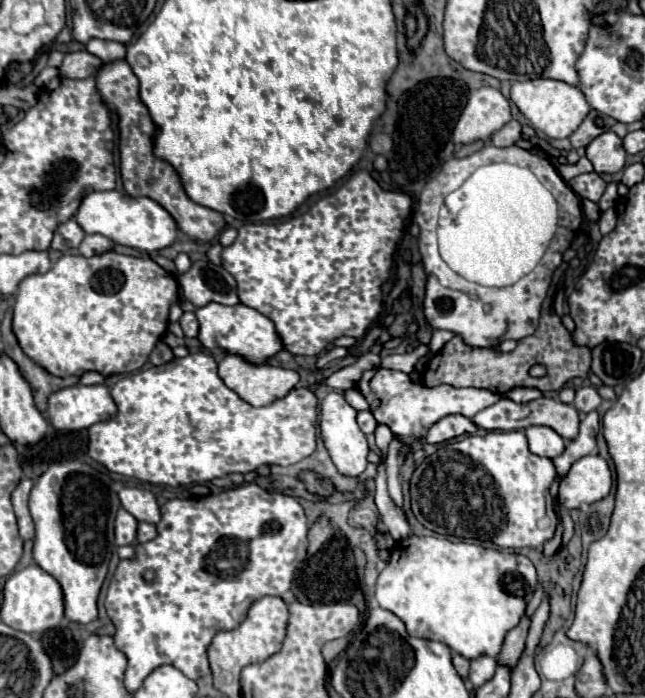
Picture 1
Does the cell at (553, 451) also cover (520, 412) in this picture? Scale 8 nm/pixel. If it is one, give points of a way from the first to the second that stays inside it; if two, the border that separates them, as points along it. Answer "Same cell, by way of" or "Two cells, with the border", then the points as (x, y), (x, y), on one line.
Two cells, with the border (524, 431), (531, 426), (551, 427), (567, 442)

